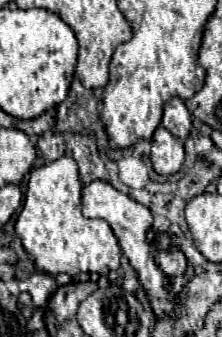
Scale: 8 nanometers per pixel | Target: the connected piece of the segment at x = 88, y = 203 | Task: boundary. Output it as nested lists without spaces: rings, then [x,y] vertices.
[[[92,180],[92,182],[84,184],[84,188],[82,188],[82,214],[86,218],[100,218],[110,224],[110,228],[114,230],[114,236],[118,238],[122,252],[128,256],[132,268],[136,270],[142,286],[146,288],[146,292],[150,296],[150,306],[152,306],[154,314],[160,312],[160,308],[164,308],[164,304],[168,304],[168,300],[172,300],[172,296],[176,296],[176,294],[166,290],[168,278],[160,272],[160,268],[156,268],[156,262],[152,258],[156,248],[152,248],[152,244],[148,244],[148,240],[146,240],[146,232],[148,232],[148,228],[152,228],[150,210],[146,206],[138,204],[136,200],[132,200],[130,196],[122,194],[120,190],[116,190],[112,184],[108,184],[104,180]]]

